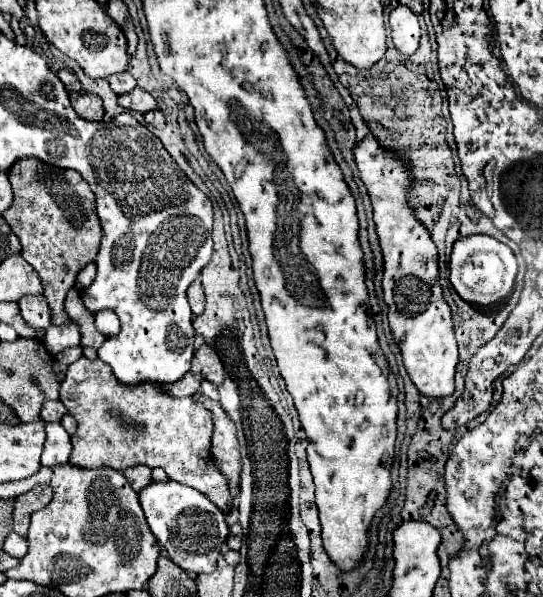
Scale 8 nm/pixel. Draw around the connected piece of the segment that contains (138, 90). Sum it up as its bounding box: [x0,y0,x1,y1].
[118,87,158,113]

